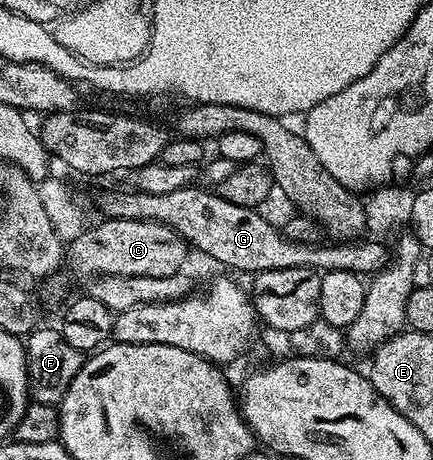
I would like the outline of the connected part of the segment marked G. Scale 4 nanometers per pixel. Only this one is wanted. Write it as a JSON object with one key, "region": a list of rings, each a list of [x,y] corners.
{"region":[[[193,185],[166,195],[148,195],[139,189],[121,192],[118,187],[110,187],[112,213],[108,219],[162,222],[185,238],[187,244],[193,248],[195,246],[212,260],[236,271],[250,273],[249,275],[257,275],[266,270],[286,270],[294,266],[304,266],[321,272],[344,270],[359,275],[373,275],[392,260],[391,248],[378,239],[336,241],[330,243],[332,245],[290,240],[258,209],[239,207],[236,203],[228,202],[220,193],[198,188],[199,186]]]}

